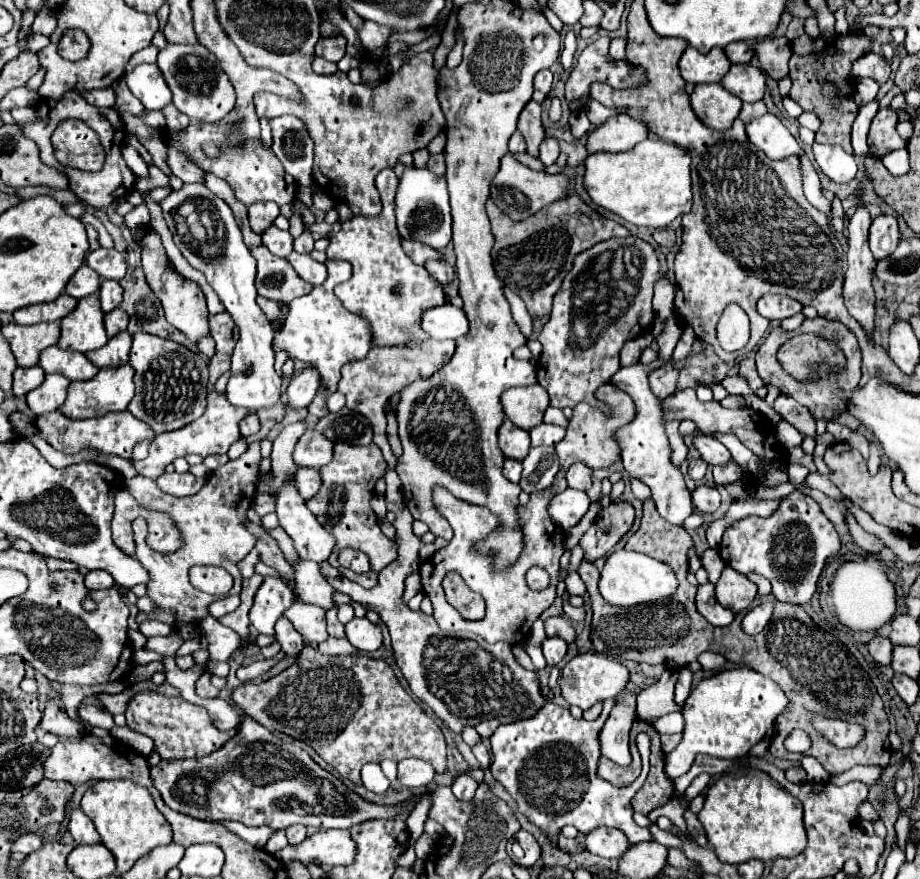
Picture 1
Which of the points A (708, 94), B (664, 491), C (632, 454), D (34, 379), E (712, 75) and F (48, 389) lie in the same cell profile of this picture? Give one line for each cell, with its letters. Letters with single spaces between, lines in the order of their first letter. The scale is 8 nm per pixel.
A
B C
D
E
F

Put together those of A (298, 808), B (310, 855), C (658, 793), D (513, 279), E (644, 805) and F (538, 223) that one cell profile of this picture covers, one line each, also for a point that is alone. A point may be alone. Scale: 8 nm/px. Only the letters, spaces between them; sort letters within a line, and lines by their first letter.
A
B
C E
D F

